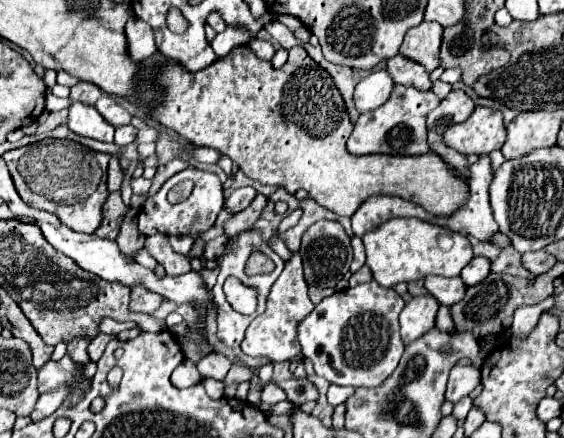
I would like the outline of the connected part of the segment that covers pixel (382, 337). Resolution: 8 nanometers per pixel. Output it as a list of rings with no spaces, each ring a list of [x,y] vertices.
[[[376,281],[338,291],[322,299],[298,323],[302,355],[314,363],[316,375],[334,385],[376,387],[396,369],[404,353],[398,329],[402,307],[404,299],[394,289],[380,287]]]

